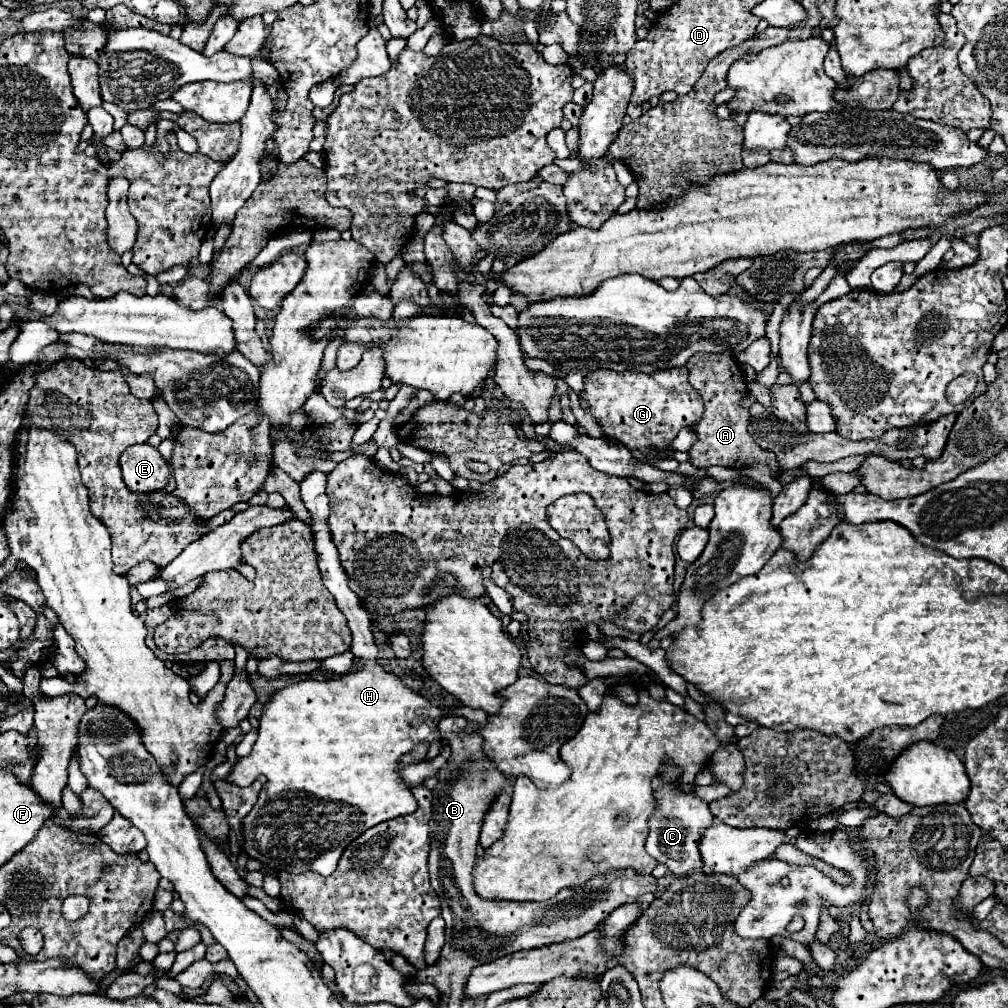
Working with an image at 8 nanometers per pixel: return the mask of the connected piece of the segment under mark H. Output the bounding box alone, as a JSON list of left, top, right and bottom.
[227,660,451,876]

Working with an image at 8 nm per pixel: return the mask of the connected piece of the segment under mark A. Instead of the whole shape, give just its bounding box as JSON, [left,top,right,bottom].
[685,352,779,478]

